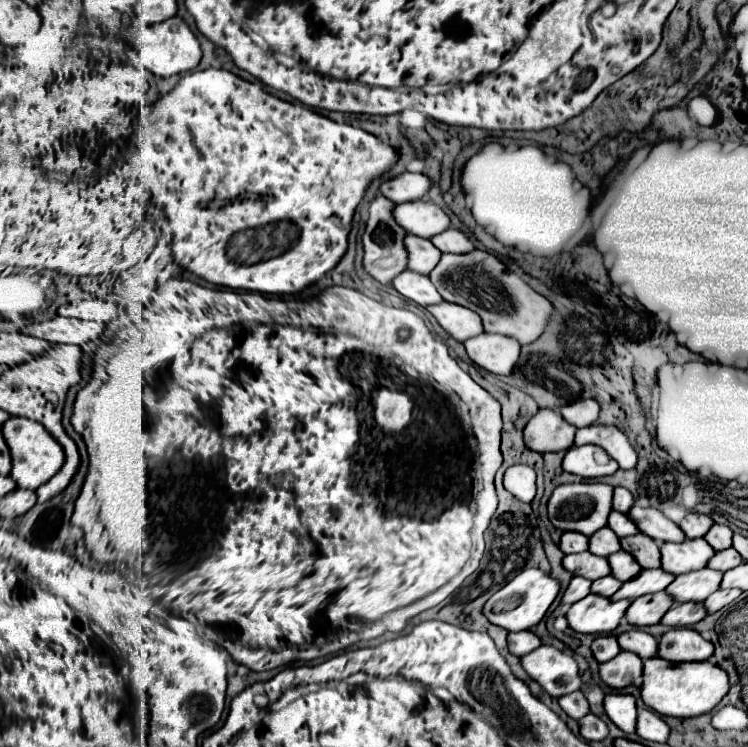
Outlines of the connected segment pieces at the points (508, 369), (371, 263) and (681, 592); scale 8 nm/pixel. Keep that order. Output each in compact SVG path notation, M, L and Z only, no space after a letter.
M488 332L468 338L464 348L474 364L498 376L510 376L520 356L520 344L516 344L516 340Z
M376 194L376 198L370 202L370 216L366 222L366 232L362 236L364 244L364 270L376 278L382 284L390 284L396 274L406 270L406 252L404 252L404 240L406 232L392 220L392 202L388 202L384 196Z
M702 568L688 574L678 574L672 584L668 584L666 592L674 602L704 602L712 592L720 588L722 572Z

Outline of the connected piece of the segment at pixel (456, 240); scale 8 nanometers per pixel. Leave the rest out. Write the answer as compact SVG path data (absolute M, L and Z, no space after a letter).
M448 228L448 230L432 236L430 242L440 252L452 252L452 254L464 254L464 252L470 252L474 248L474 244L460 230L454 230L454 228Z

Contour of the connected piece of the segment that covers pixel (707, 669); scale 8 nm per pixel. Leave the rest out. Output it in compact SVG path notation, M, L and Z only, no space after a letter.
M658 656L644 662L644 684L642 700L648 708L660 716L692 718L710 712L728 694L728 676L722 668L710 662L688 662L688 664L668 664Z

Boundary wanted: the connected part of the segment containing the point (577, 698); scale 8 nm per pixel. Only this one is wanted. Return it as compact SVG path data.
M580 690L558 698L558 704L560 704L560 708L562 708L570 718L574 718L574 720L580 720L580 716L588 714L588 700L584 698L584 694L582 694Z

